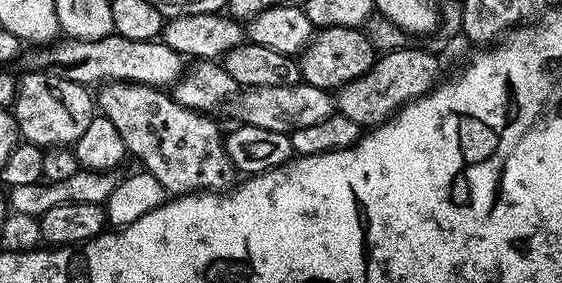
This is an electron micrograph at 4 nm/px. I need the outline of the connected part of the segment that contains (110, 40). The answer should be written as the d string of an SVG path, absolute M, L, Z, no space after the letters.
M116 33L100 40L66 38L35 50L38 51L34 54L34 62L39 71L46 72L53 68L61 77L79 82L87 88L107 82L135 82L170 88L178 81L184 69L183 55L168 48L168 44L161 40L128 40Z

